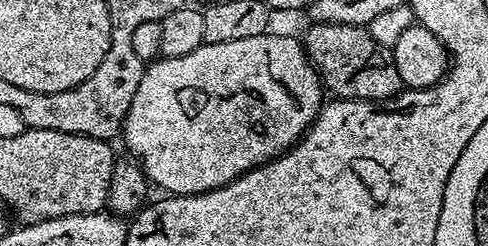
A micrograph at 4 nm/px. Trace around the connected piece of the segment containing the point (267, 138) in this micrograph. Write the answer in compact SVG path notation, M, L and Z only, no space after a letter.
M269 31L234 43L202 44L190 55L160 57L151 62L138 91L134 91L122 138L155 188L157 185L165 194L178 197L209 193L287 153L312 128L325 101L326 90L303 44L284 33Z

